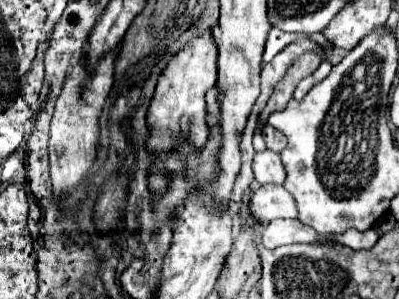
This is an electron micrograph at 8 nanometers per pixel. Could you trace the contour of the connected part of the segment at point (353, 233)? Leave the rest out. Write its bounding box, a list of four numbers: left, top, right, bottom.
[338,227,380,251]

